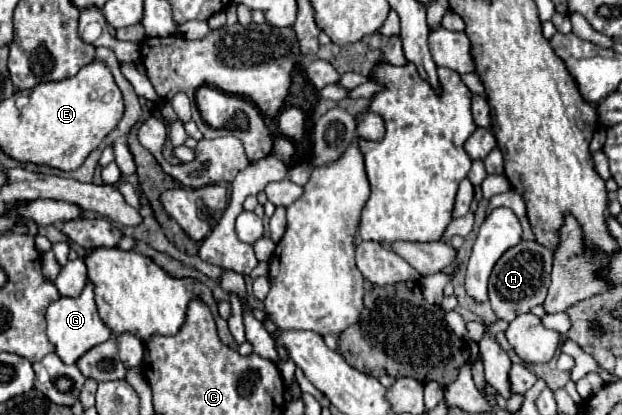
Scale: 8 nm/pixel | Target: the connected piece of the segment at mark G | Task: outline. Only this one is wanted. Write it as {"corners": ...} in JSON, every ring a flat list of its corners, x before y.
{"corners":[[89,281,79,297,61,297,47,307,47,337,55,345,55,353,63,363,77,363,77,359,87,353,93,345,99,345,111,337,111,331,105,327,97,313,97,305,93,299,93,283]]}

